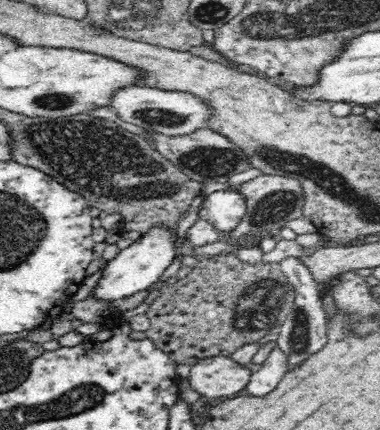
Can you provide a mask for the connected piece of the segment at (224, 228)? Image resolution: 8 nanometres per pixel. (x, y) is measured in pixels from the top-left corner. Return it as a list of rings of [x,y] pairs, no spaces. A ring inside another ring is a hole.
[[[214,191],[208,195],[199,208],[199,218],[208,221],[215,233],[229,233],[240,224],[246,213],[245,200],[240,191]]]

